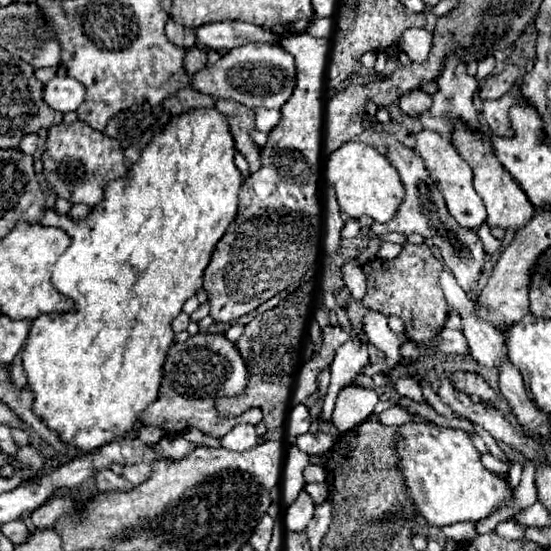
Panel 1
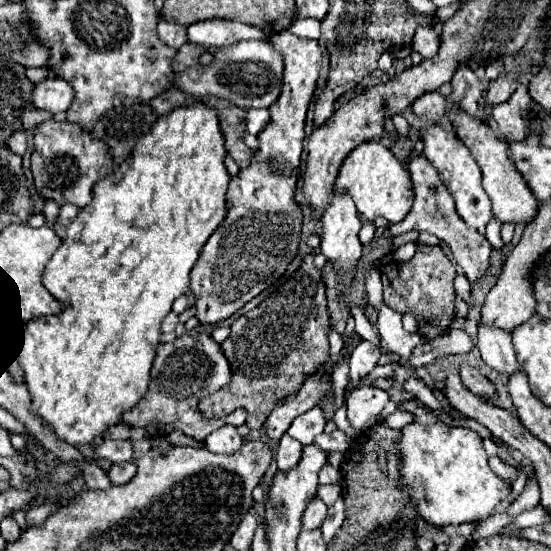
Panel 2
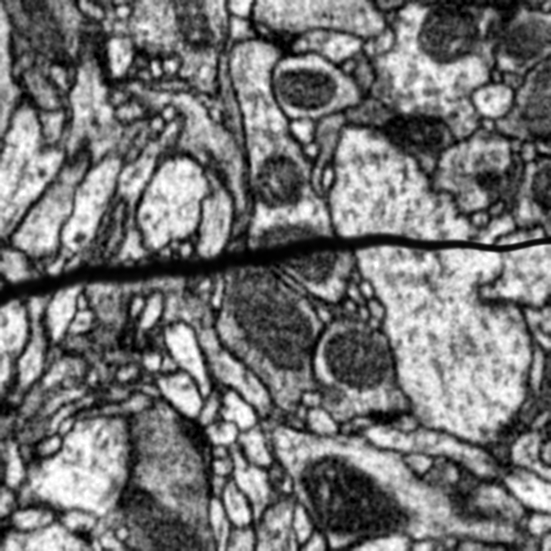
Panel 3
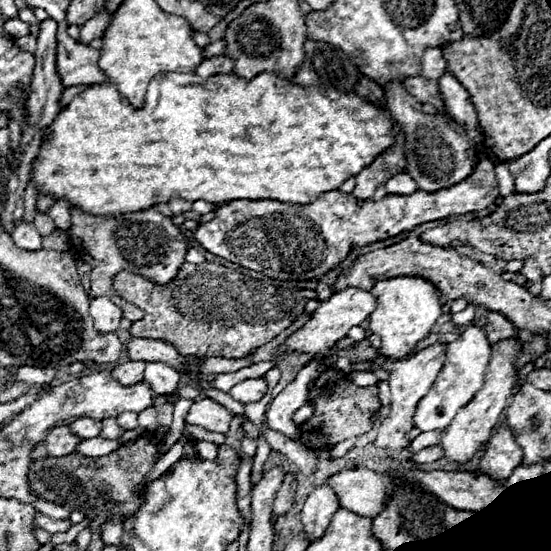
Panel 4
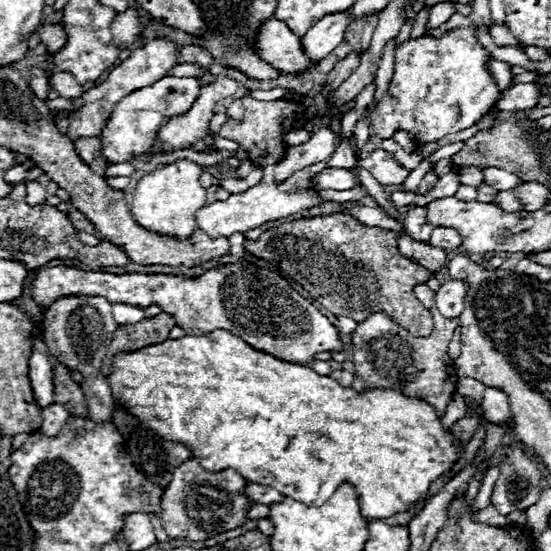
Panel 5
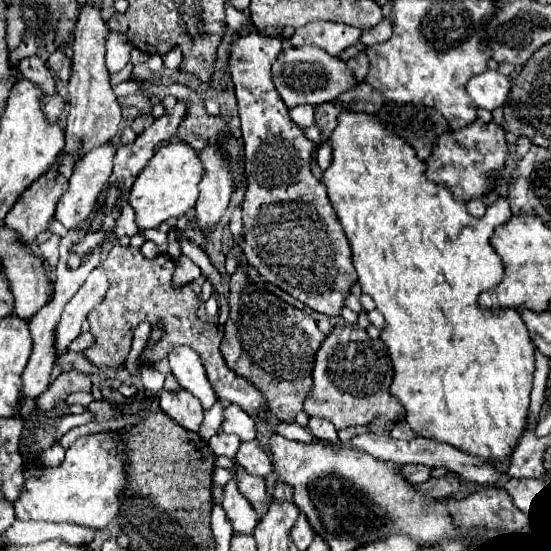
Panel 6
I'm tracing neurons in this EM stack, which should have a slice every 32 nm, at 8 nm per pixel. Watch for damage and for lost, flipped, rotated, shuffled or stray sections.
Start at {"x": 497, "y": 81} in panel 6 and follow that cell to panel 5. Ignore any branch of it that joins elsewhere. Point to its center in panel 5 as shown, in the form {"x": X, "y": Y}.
{"x": 139, "y": 533}

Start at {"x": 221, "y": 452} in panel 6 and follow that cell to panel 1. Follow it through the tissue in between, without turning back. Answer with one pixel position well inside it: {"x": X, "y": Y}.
{"x": 315, "y": 444}

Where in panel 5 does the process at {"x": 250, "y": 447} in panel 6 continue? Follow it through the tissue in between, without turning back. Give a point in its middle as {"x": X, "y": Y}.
{"x": 444, "y": 237}

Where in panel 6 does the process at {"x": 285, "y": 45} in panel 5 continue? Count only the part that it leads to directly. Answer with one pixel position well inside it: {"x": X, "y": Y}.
{"x": 32, "y": 289}

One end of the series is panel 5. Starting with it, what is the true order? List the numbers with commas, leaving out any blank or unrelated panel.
5, 4, 2, 1, 3, 6

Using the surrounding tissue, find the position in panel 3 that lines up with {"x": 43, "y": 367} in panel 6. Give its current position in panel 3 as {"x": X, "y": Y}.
{"x": 40, "y": 350}

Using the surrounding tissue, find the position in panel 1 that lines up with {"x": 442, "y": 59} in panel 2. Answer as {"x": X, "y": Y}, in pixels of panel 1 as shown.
{"x": 431, "y": 58}

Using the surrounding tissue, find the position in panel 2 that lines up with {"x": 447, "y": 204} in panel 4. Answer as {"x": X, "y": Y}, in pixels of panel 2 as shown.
{"x": 299, "y": 91}

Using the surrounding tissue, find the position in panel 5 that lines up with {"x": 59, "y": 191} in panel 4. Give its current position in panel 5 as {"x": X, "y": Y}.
{"x": 448, "y": 431}

